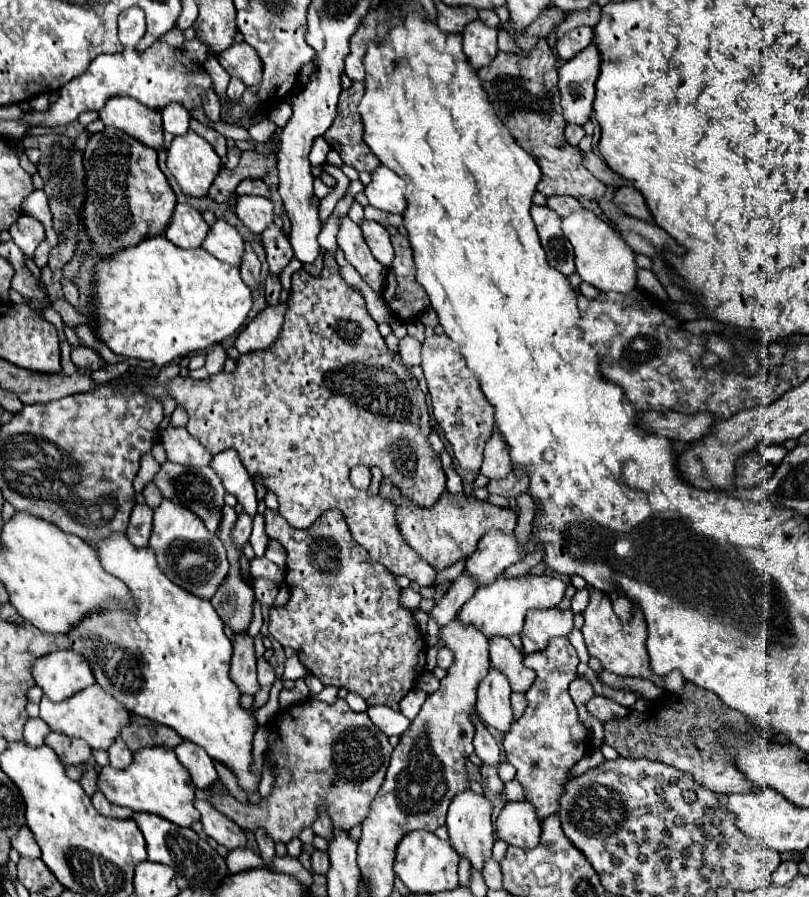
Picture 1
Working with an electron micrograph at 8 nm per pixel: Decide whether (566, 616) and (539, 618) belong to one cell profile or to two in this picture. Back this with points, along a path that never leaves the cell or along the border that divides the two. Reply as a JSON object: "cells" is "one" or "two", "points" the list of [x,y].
{"cells":"one","points":[[555,623]]}

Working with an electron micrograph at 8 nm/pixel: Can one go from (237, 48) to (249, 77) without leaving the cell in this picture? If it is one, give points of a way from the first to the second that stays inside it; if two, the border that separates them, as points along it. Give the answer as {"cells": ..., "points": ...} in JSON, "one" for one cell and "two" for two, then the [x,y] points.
{"cells":"one","points":[[241,63]]}

